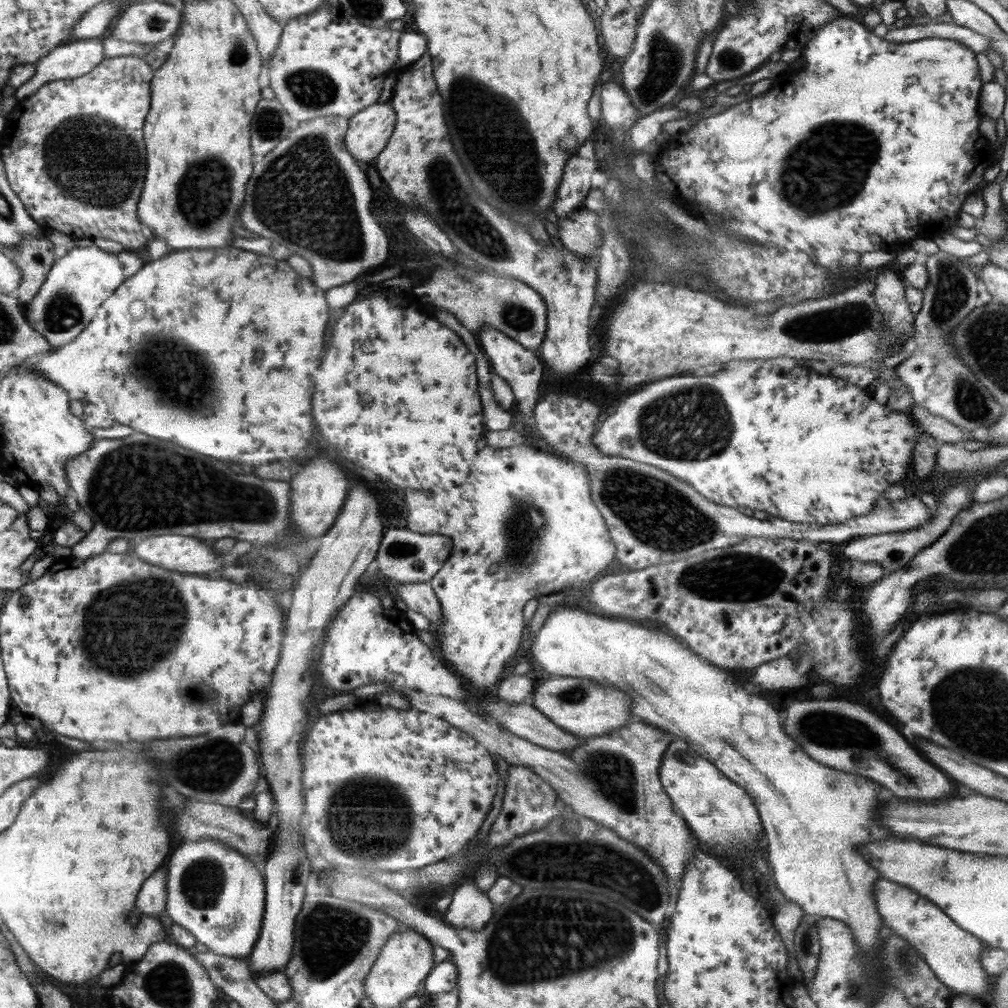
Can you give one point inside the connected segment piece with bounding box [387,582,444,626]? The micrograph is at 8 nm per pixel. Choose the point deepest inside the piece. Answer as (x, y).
(419, 597)

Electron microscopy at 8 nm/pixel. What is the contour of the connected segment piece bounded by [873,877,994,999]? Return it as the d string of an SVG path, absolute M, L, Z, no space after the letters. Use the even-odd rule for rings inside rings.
M880 877L873 886L877 911L892 932L900 935L915 948L926 961L938 980L942 981L956 995L986 997L994 976L988 974L980 964L986 944L962 930L941 908L917 892Z

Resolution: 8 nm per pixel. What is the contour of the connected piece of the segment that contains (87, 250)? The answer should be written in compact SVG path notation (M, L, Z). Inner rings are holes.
M95 244L89 247L70 246L66 255L53 262L34 298L23 306L24 316L51 347L64 346L79 336L124 279L123 264L114 253L108 253Z

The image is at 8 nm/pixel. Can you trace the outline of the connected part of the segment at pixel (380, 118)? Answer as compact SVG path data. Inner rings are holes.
M376 102L349 118L345 136L348 152L366 167L388 144L396 123L390 102Z

